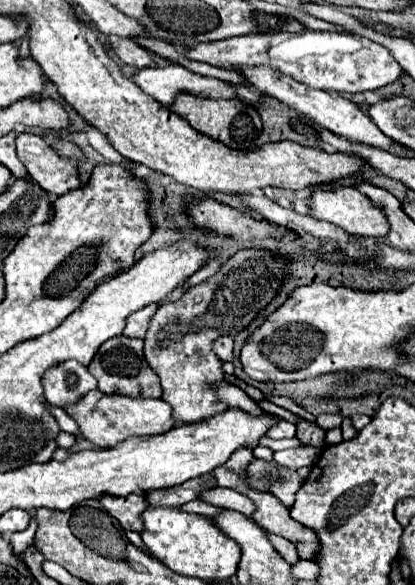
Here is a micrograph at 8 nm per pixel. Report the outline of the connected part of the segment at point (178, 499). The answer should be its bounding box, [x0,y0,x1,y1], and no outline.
[144,477,202,507]

